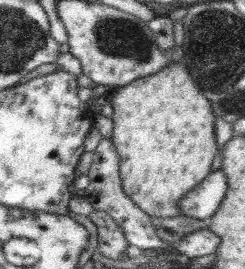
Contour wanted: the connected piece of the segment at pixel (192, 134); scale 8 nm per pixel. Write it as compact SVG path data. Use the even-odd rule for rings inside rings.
M182 61L170 62L160 71L135 80L124 87L108 91L108 101L113 107L113 136L110 140L119 155L122 189L150 217L176 217L181 214L179 199L211 172L212 161L218 153L214 134L216 117L210 101L200 92Z

